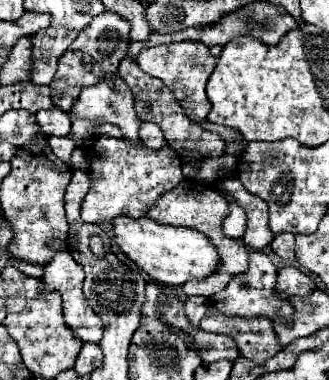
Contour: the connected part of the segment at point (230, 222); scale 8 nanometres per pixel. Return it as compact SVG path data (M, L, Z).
M233 200L229 202L231 202L231 208L229 208L229 216L223 222L223 230L229 238L241 238L245 232L245 212L241 212L241 208L233 204Z

